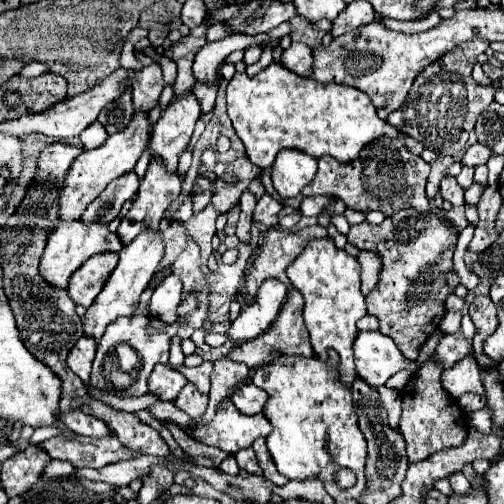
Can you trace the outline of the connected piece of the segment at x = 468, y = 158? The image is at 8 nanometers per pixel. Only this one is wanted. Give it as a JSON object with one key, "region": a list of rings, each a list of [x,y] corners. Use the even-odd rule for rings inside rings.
{"region":[[[472,144],[462,156],[460,156],[460,164],[462,166],[478,166],[478,164],[486,164],[486,160],[490,158],[490,148],[482,146],[482,144]]]}

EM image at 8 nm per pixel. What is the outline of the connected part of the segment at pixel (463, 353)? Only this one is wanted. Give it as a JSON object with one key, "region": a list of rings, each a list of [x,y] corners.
{"region":[[[460,330],[452,332],[452,334],[440,332],[440,342],[434,350],[434,358],[440,364],[456,364],[470,354],[470,348],[472,346],[468,344],[468,340],[464,338],[464,334]]]}

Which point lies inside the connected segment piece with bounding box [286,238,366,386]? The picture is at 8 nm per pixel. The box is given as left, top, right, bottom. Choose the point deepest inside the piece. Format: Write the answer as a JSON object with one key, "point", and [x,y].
{"point":[329,279]}

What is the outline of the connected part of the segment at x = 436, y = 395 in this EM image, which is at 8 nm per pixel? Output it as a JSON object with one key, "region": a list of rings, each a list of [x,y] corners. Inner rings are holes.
{"region":[[[428,362],[424,364],[414,378],[404,386],[402,392],[402,418],[400,418],[400,432],[406,440],[408,462],[416,464],[444,448],[456,448],[464,444],[468,436],[468,420],[466,414],[460,410],[456,400],[442,388],[440,384],[440,366]]]}

